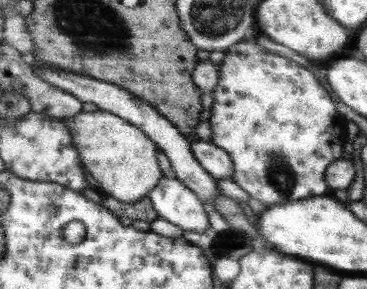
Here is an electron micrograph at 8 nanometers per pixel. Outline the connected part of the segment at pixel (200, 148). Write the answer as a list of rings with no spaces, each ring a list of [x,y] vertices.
[[[192,141],[191,149],[196,160],[202,168],[209,172],[215,179],[229,178],[233,175],[233,159],[225,149],[218,148],[218,145],[210,141]]]

